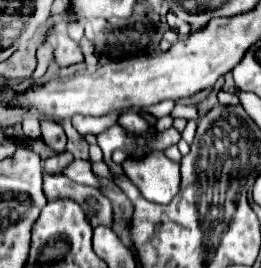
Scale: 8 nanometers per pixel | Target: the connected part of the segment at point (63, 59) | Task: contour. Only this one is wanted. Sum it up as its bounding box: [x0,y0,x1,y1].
[55,34,83,66]

